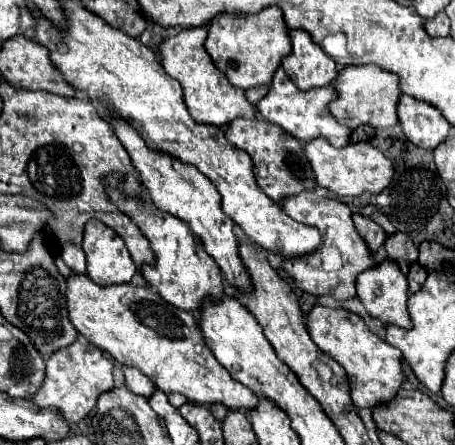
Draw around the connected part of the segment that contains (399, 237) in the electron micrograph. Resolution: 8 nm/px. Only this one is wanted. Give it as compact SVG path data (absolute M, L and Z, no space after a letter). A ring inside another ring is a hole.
M393 233L385 241L385 249L389 253L389 259L395 261L405 275L409 271L409 263L417 261L417 247L415 247L415 243L403 233Z

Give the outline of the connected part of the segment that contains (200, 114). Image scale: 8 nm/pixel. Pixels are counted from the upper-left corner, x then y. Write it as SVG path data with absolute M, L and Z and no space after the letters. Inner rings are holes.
M193 27L185 29L179 35L167 37L163 45L159 47L159 53L163 57L163 69L167 75L177 79L183 87L185 103L195 121L201 121L205 125L215 125L215 127L227 127L231 121L245 117L251 119L255 117L255 105L251 105L245 99L245 91L239 87L233 87L227 77L213 65L211 57L205 51L205 39L207 39L207 29L205 27Z

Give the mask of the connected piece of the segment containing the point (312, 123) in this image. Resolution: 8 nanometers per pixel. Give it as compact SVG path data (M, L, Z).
M279 67L273 77L269 93L257 103L257 111L261 113L261 117L283 127L287 133L291 133L293 137L297 137L303 143L309 143L315 137L325 137L333 147L345 147L345 145L349 145L351 129L341 127L337 123L337 119L329 113L329 103L335 101L335 93L337 91L333 85L319 87L319 91L299 91L299 87L295 87L295 83L285 75L283 67Z

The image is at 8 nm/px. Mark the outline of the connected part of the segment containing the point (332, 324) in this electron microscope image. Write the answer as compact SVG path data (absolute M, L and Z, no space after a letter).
M315 305L307 317L307 325L315 345L347 371L351 399L355 407L373 409L379 403L389 403L397 395L405 381L405 373L401 367L401 351L371 333L367 323L359 315L345 309L329 309L323 305Z

